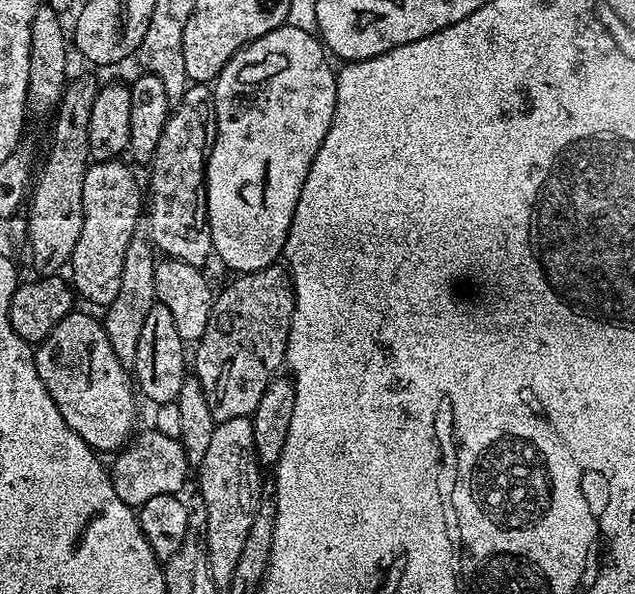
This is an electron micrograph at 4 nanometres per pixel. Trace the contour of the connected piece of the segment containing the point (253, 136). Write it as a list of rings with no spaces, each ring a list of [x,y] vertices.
[[[283,25],[276,30],[266,32],[258,40],[243,46],[236,55],[222,68],[215,80],[216,95],[216,139],[208,152],[208,230],[212,234],[212,249],[215,257],[220,257],[236,274],[258,272],[262,268],[273,265],[283,255],[284,245],[288,239],[288,229],[294,216],[294,208],[298,204],[298,196],[302,192],[302,184],[306,184],[306,176],[310,172],[310,164],[322,144],[326,140],[326,132],[330,132],[330,124],[334,120],[336,107],[336,75],[328,63],[329,55],[326,47],[315,33],[302,31],[290,25]]]

